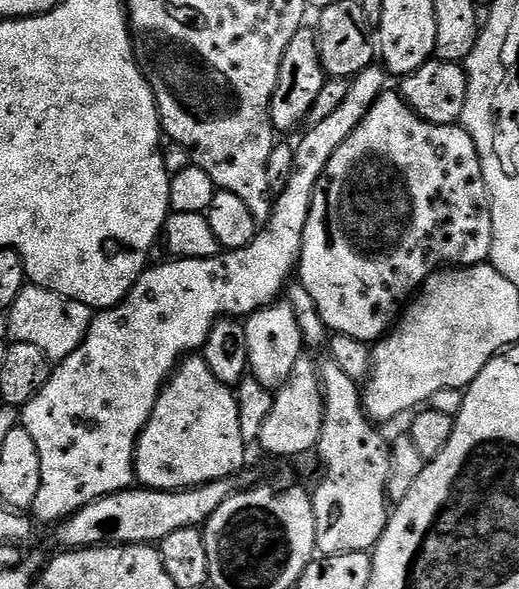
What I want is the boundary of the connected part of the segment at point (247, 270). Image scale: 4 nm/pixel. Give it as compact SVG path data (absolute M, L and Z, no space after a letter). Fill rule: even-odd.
M381 64L371 65L350 81L348 95L344 95L344 101L336 111L332 111L332 115L328 115L328 119L305 130L307 133L294 145L294 166L292 175L288 175L288 187L273 198L270 220L265 222L264 228L252 243L248 243L248 247L219 251L208 259L166 259L163 265L151 264L136 279L120 304L101 310L91 320L80 347L53 366L48 383L44 383L42 390L20 409L21 428L32 435L36 451L40 451L40 491L36 491L32 506L35 518L38 516L42 521L61 523L88 503L135 484L134 448L166 378L178 368L179 361L201 350L218 321L251 317L283 296L291 280L290 273L292 277L296 262L302 255L302 236L318 181L344 139L356 131L378 96L387 92L386 81L388 74Z

